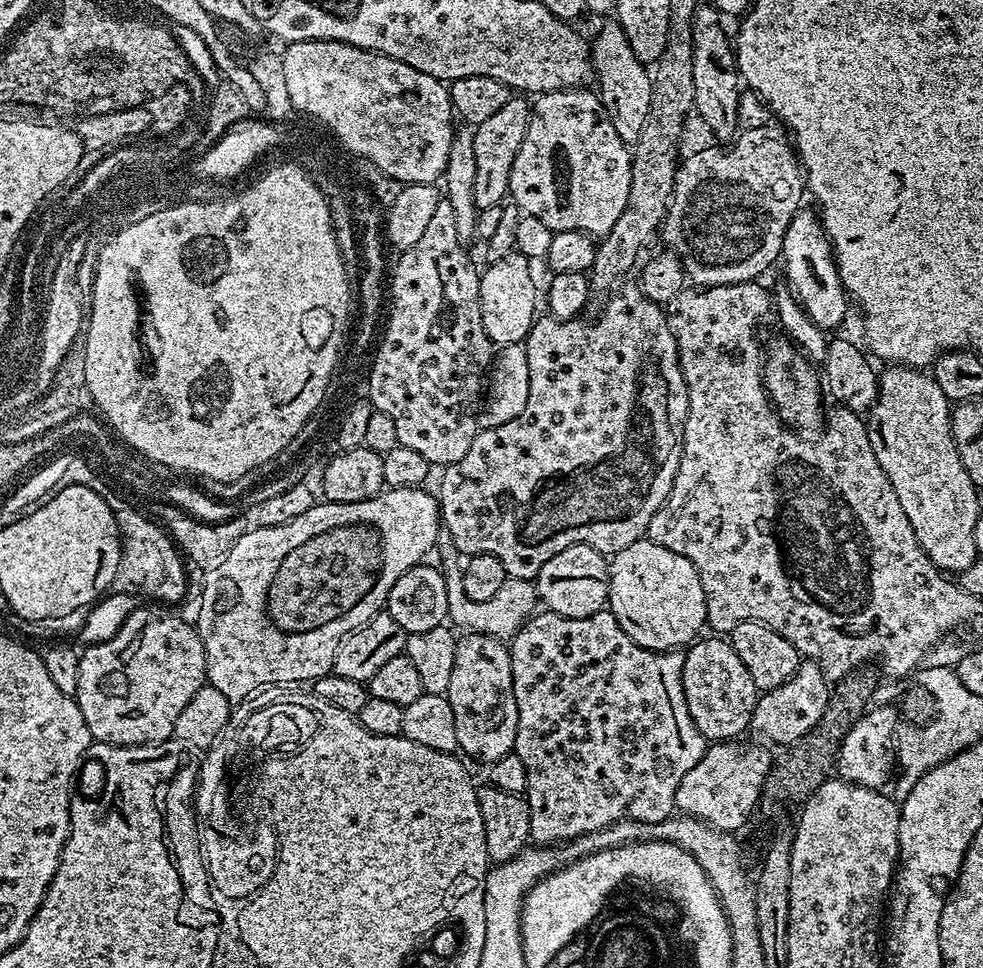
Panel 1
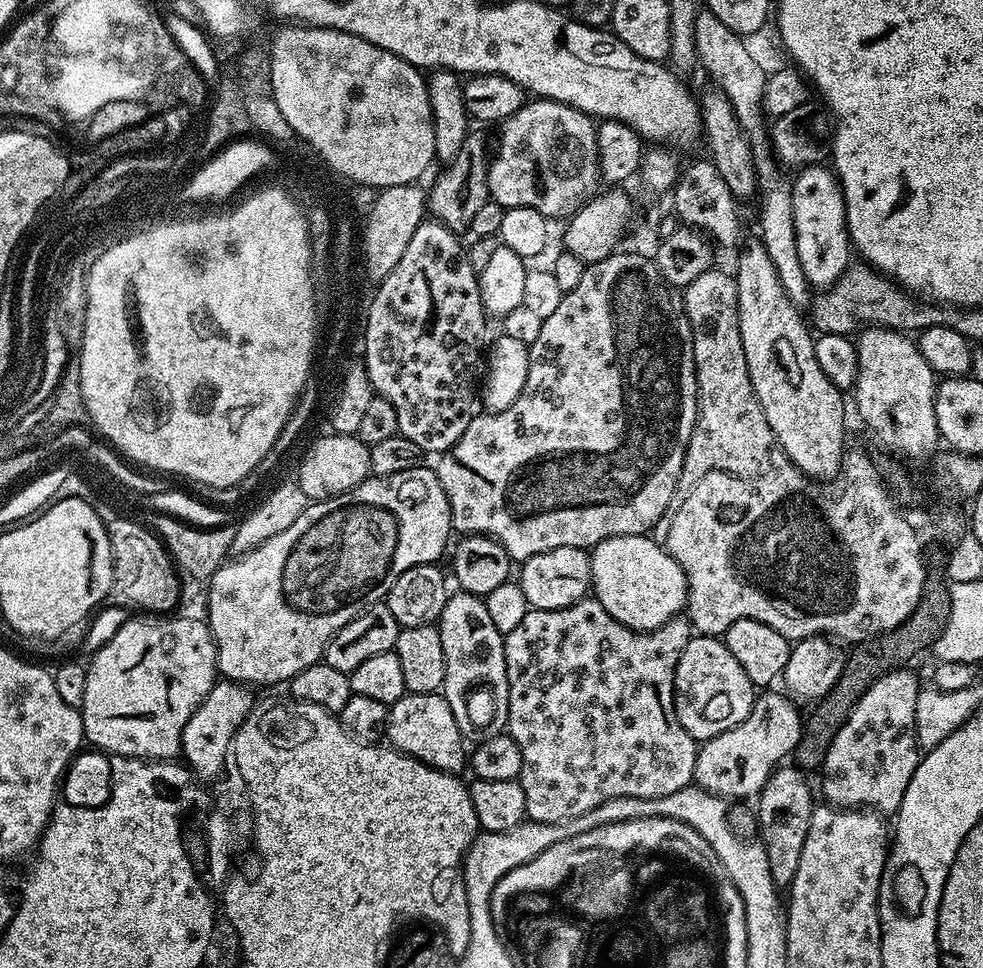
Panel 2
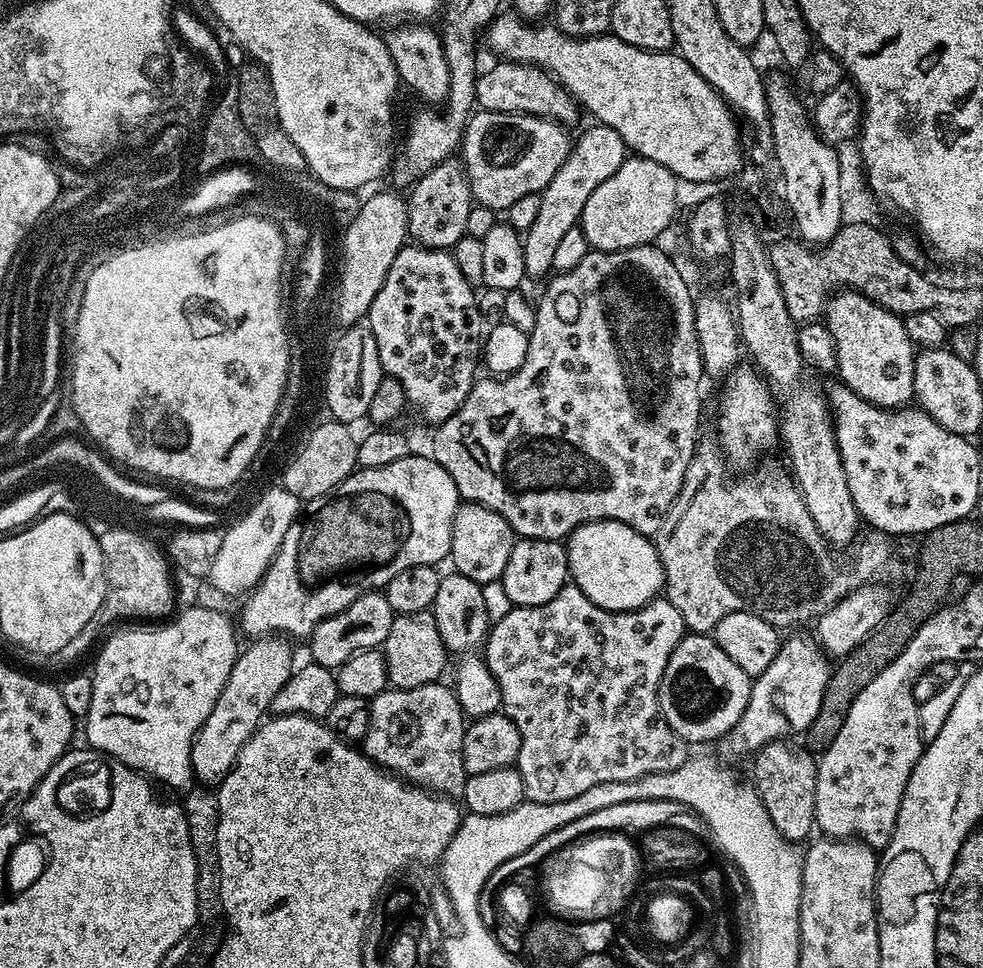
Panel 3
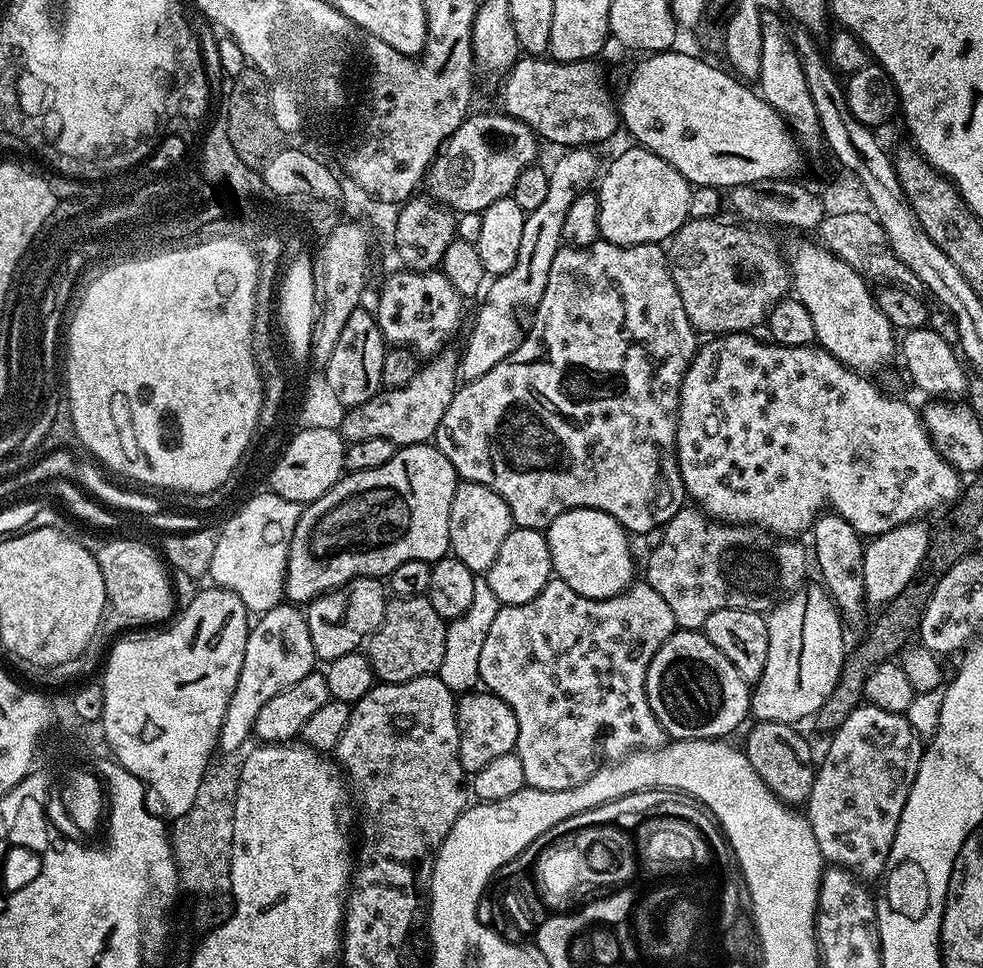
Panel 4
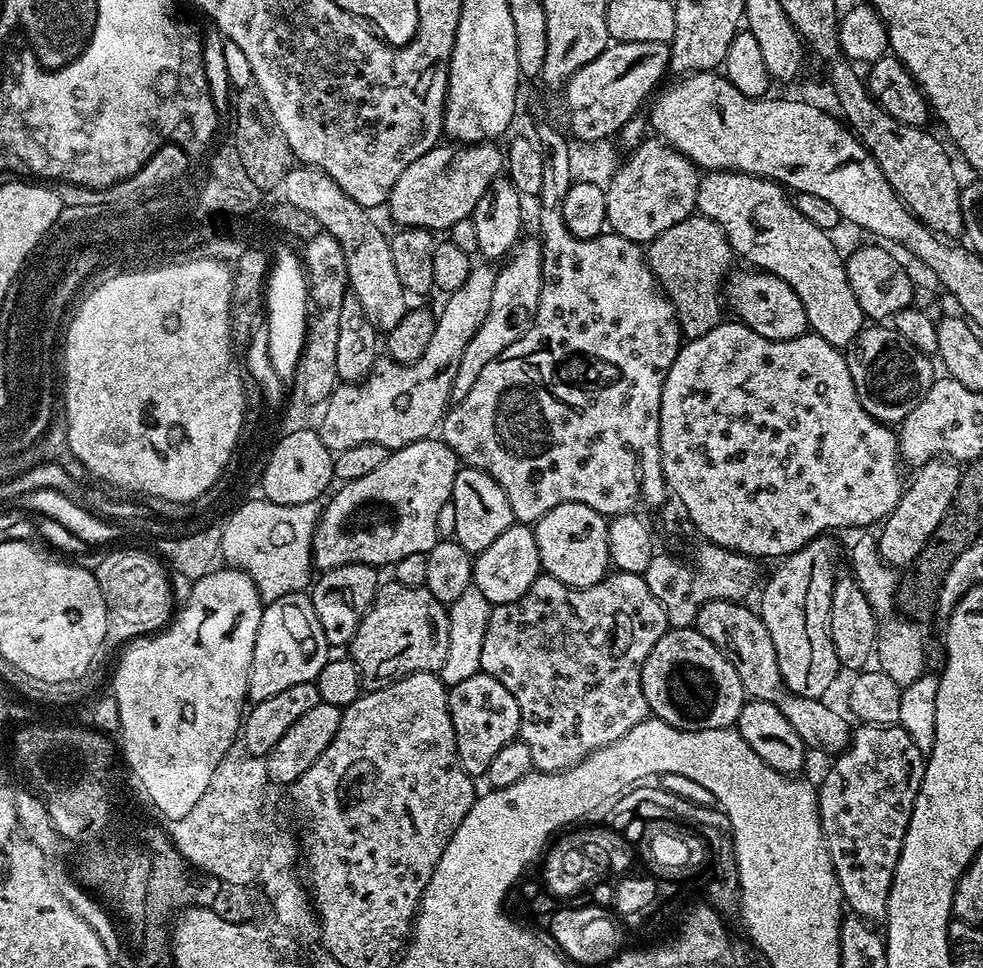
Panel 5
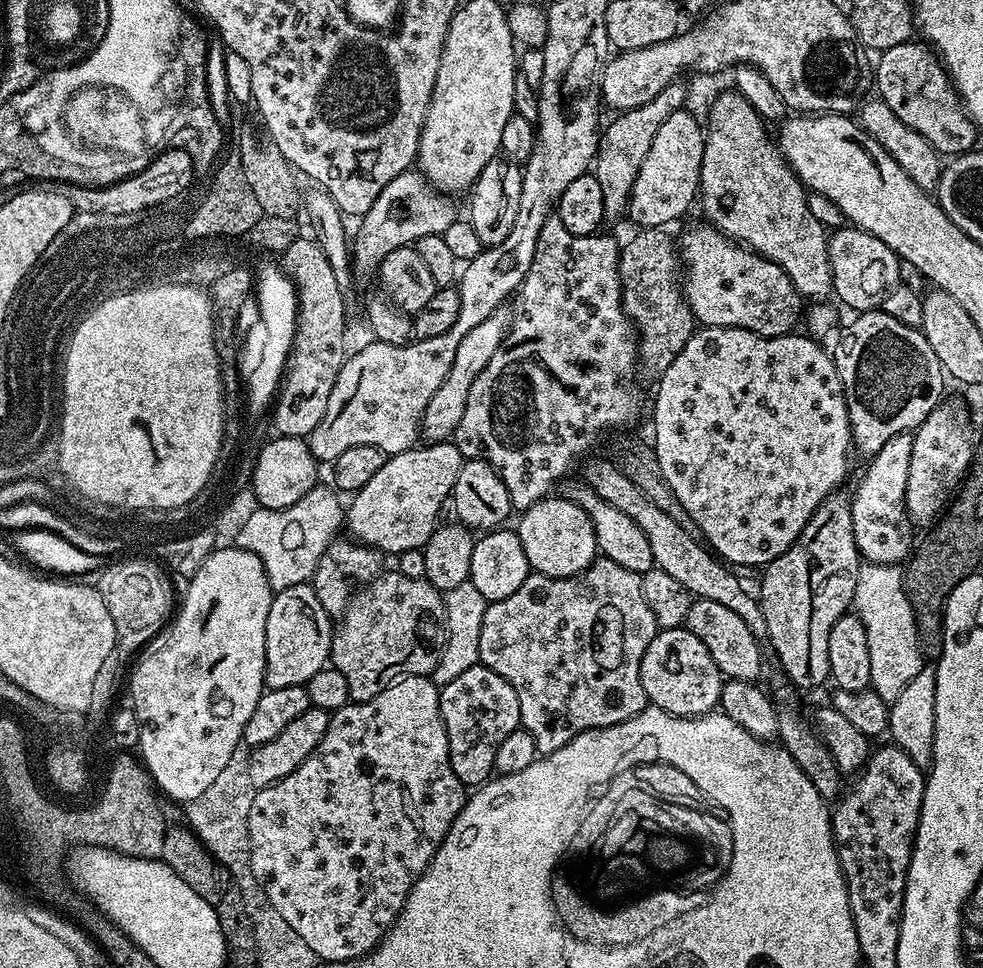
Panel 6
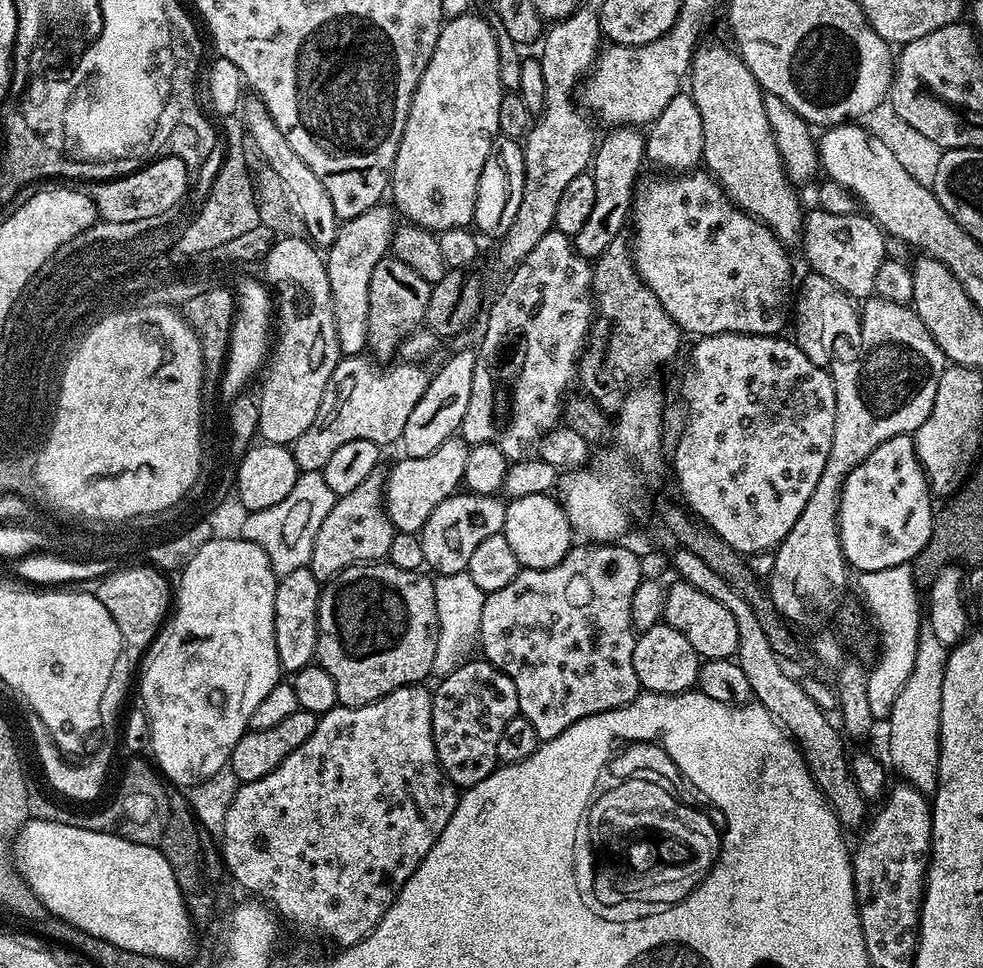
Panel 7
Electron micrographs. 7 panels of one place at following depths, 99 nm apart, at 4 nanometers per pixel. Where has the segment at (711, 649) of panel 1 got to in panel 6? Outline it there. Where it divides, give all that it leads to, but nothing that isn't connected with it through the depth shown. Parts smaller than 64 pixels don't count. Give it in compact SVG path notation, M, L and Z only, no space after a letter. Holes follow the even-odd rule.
M686 626L657 631L640 663L642 690L655 707L669 710L688 710L684 708L690 707L692 699L703 690L708 672L716 672L710 650Z

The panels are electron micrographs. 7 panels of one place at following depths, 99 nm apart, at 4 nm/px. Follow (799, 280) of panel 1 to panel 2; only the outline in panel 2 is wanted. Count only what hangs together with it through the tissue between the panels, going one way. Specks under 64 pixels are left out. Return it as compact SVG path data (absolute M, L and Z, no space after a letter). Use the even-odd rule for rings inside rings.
M823 163L809 164L799 169L795 176L796 180L793 179L791 185L798 262L802 262L802 270L809 285L813 289L824 290L835 284L850 266L850 241L844 195L835 172Z

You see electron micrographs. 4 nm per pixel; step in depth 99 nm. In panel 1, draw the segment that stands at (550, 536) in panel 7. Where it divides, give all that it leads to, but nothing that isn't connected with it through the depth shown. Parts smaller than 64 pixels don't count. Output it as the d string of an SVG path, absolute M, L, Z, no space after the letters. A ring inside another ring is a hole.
M647 538L636 540L611 557L607 607L635 644L655 652L691 645L701 635L700 627L705 627L708 618L702 582L692 563Z

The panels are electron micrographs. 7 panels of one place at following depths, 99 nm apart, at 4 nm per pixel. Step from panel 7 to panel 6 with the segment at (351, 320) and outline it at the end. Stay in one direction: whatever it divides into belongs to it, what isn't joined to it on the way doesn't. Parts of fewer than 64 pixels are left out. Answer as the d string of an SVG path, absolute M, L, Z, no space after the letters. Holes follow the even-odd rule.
M409 170L398 174L390 182L386 182L386 190L374 198L374 206L363 213L360 229L356 232L356 244L351 245L351 263L355 271L379 269L382 258L390 254L390 250L407 248L415 245L418 238L427 236L443 236L446 226L450 226L458 218L456 204L451 195L441 194L424 179L419 171Z

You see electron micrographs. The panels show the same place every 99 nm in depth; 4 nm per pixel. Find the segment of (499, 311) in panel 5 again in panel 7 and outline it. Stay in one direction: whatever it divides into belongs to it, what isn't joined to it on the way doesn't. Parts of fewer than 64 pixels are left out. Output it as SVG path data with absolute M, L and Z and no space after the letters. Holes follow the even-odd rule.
M464 348L456 352L440 370L431 377L426 394L418 398L418 406L406 418L406 430L402 437L403 455L407 458L422 458L434 454L442 442L453 439L460 431L460 424L466 418L466 406L470 406L470 386L474 383L474 373L478 368L475 351Z

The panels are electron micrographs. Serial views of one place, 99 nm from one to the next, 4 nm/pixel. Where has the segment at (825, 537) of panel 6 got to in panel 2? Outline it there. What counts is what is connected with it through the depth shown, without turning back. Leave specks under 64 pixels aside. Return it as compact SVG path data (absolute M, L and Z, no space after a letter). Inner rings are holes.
M768 690L765 696L757 695L752 701L752 713L738 726L703 741L696 750L695 783L705 792L732 800L747 796L759 797L768 777L781 762L795 753L800 741L802 712L787 695ZM780 695L780 696L779 696ZM796 707L796 708L795 708ZM780 760L780 761L779 761ZM729 796L729 797L728 797Z

